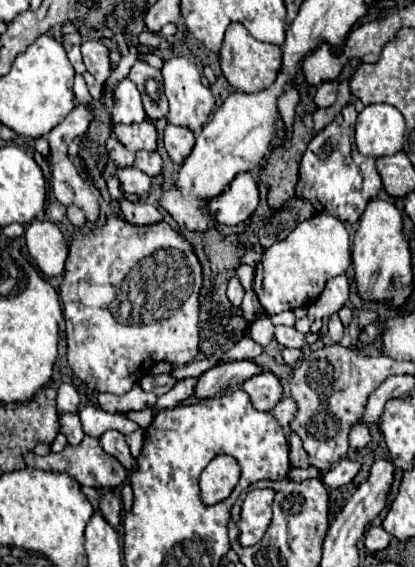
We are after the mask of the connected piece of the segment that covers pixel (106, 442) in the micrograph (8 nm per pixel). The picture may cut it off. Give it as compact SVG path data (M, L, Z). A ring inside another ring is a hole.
M107 430L101 438L99 438L99 442L101 442L101 448L107 452L107 454L111 454L111 456L115 456L125 468L135 468L135 458L131 456L131 452L129 452L129 446L127 446L127 442L125 442L125 436L121 434L121 432L117 432L117 430Z

